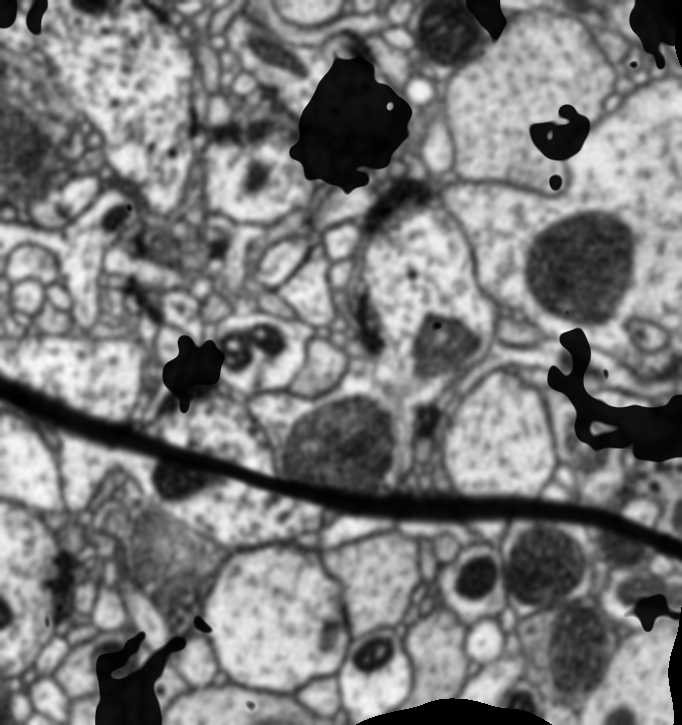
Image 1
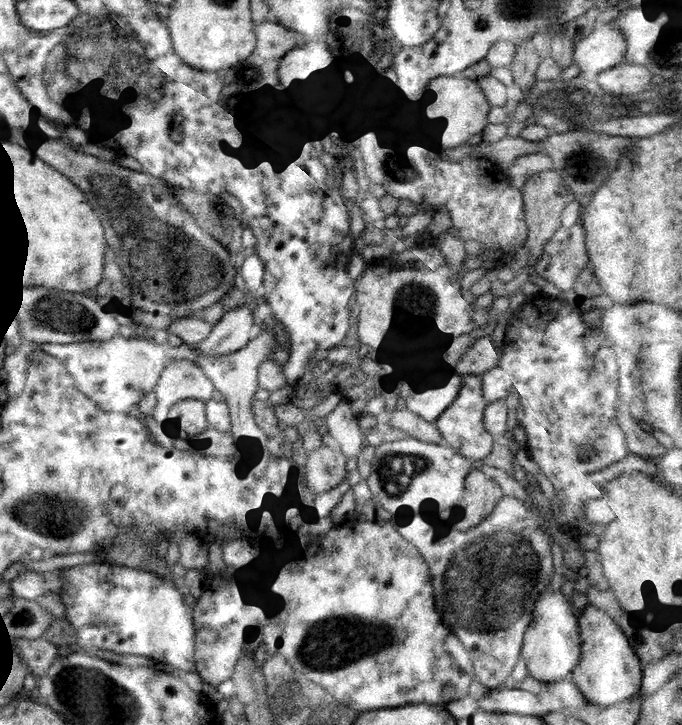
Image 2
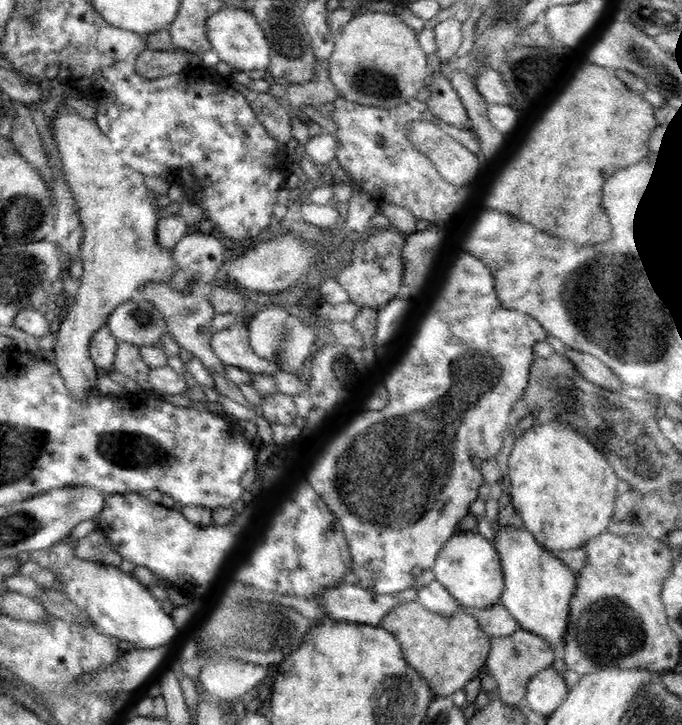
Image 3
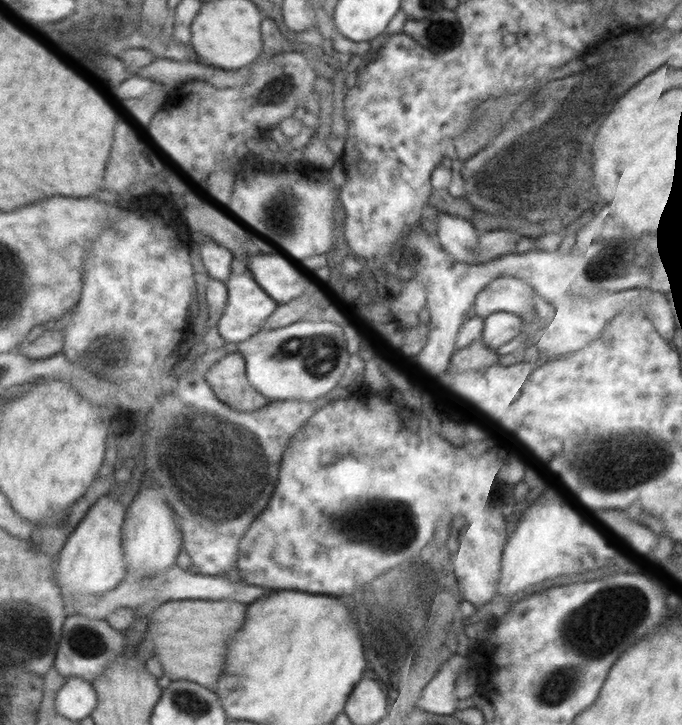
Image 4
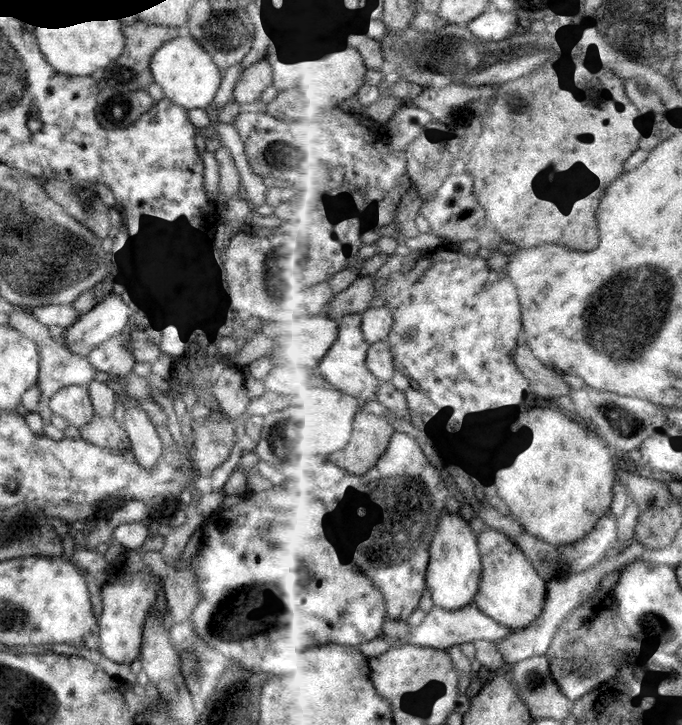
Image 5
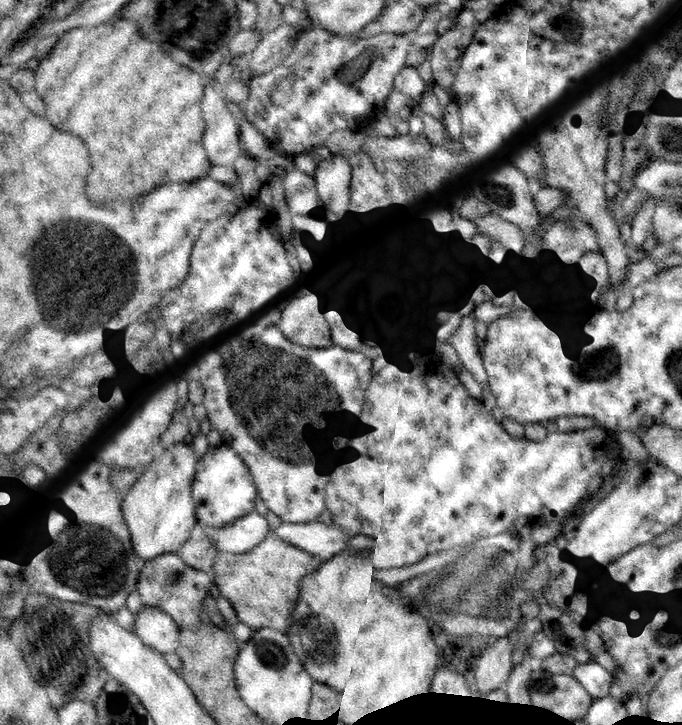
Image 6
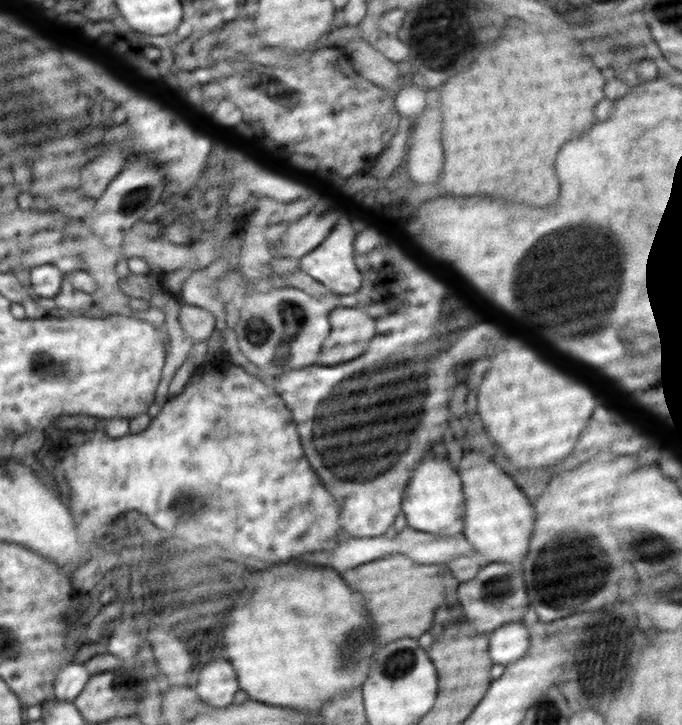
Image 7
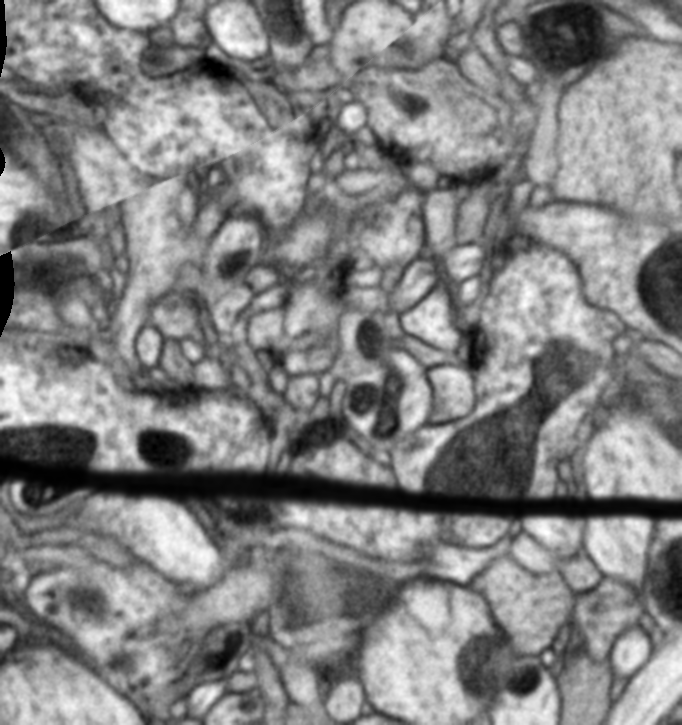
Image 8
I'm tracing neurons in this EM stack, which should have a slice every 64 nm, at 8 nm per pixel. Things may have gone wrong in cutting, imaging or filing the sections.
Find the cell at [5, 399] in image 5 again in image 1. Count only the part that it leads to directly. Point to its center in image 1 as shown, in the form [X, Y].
[81, 247]

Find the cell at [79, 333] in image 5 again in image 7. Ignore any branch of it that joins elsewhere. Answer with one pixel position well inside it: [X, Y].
[99, 173]

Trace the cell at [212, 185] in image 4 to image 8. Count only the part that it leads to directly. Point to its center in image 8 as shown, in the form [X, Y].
[440, 207]

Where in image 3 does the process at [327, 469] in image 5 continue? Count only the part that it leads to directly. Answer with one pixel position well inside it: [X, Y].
[398, 481]

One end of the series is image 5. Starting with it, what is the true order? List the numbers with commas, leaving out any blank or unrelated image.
5, 2, 4, 1, 7, 6, 8, 3

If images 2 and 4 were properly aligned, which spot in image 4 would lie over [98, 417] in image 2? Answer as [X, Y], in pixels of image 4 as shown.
[580, 365]

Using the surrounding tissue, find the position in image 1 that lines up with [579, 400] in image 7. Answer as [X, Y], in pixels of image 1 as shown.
[542, 459]

